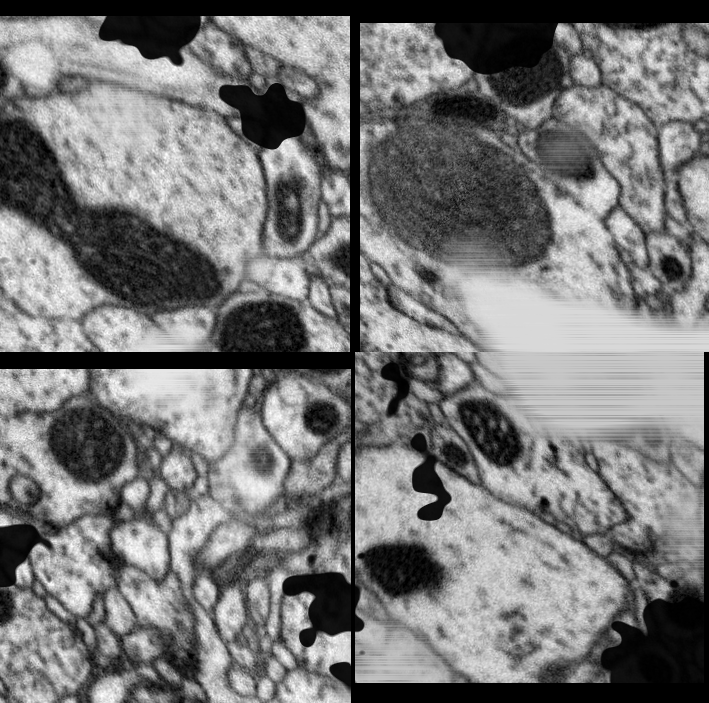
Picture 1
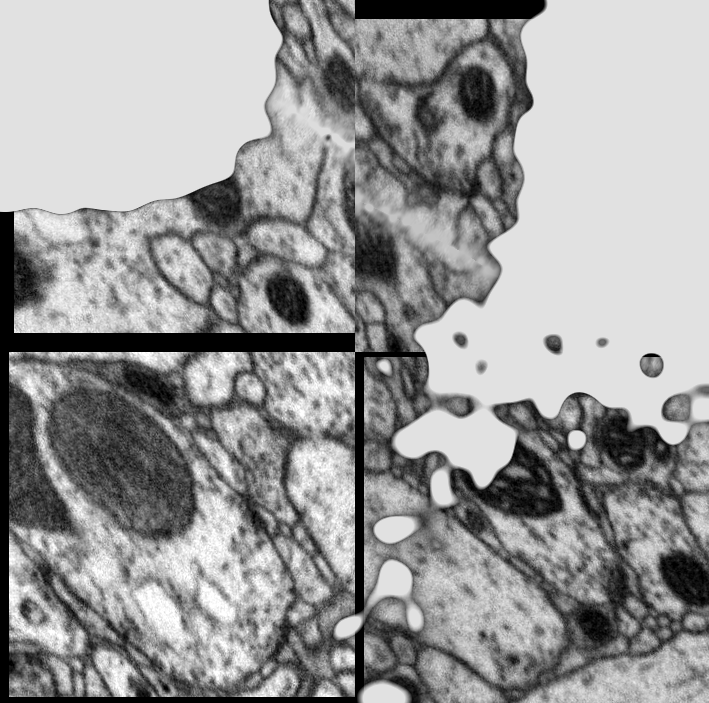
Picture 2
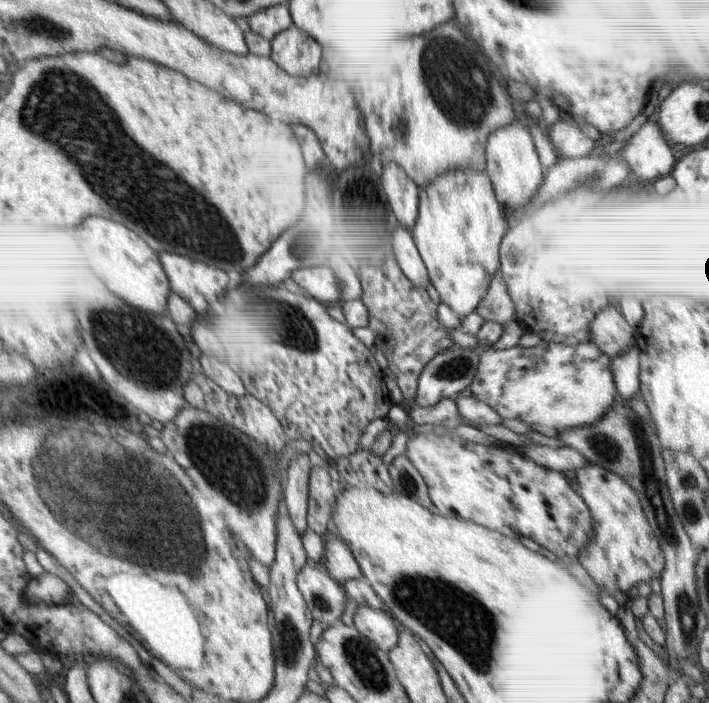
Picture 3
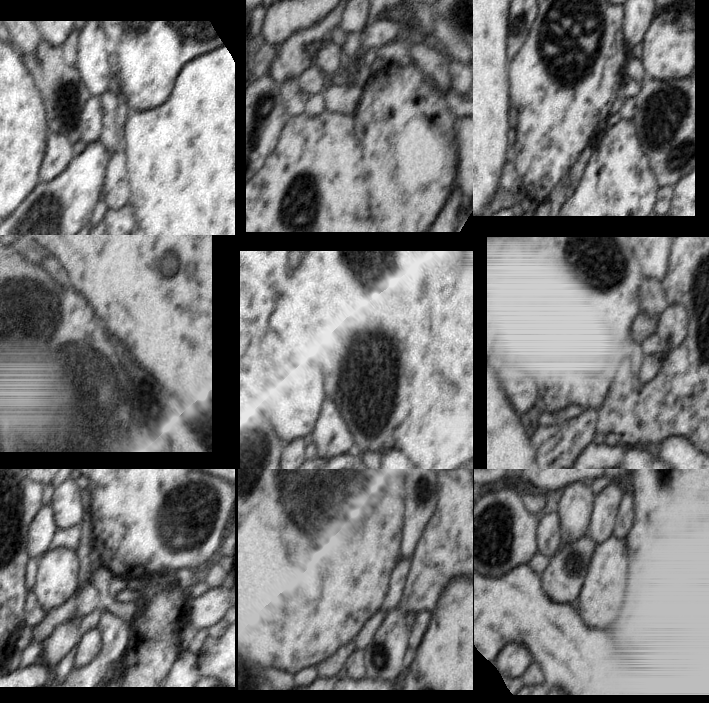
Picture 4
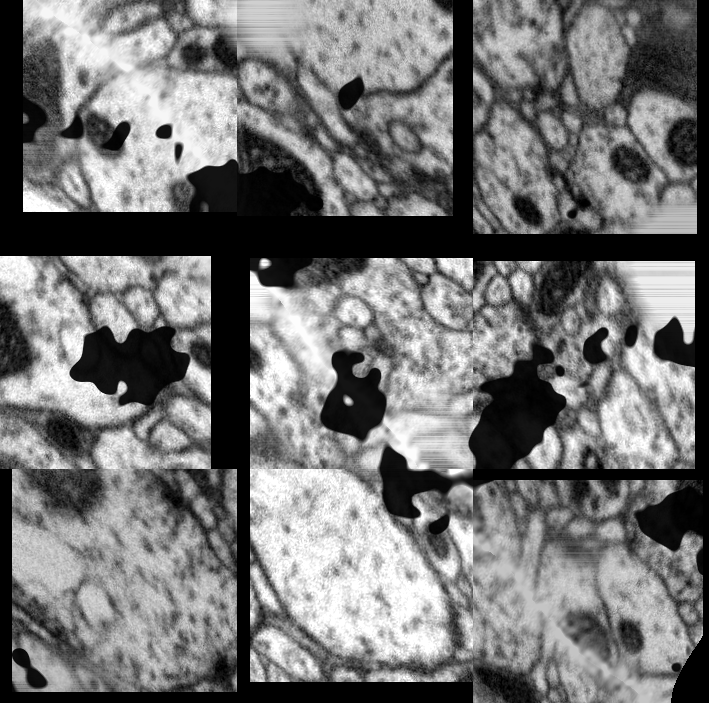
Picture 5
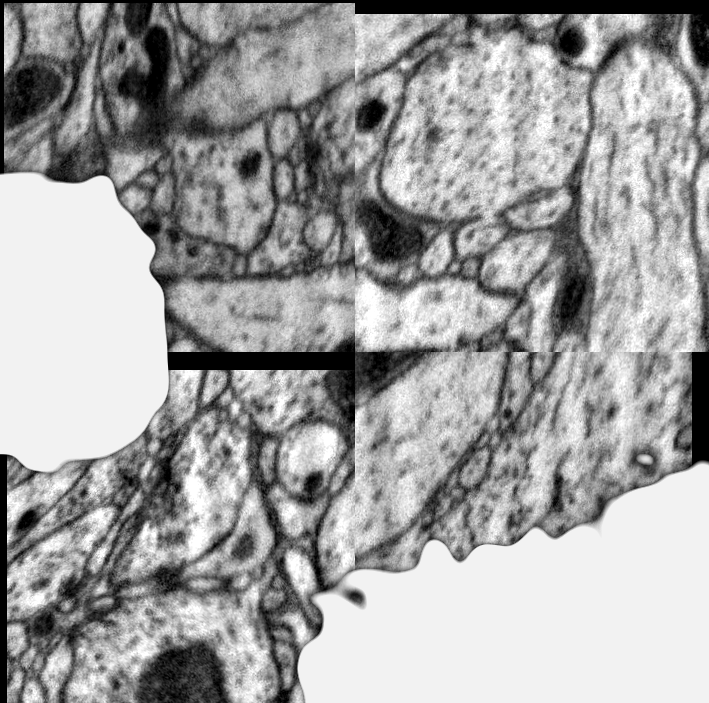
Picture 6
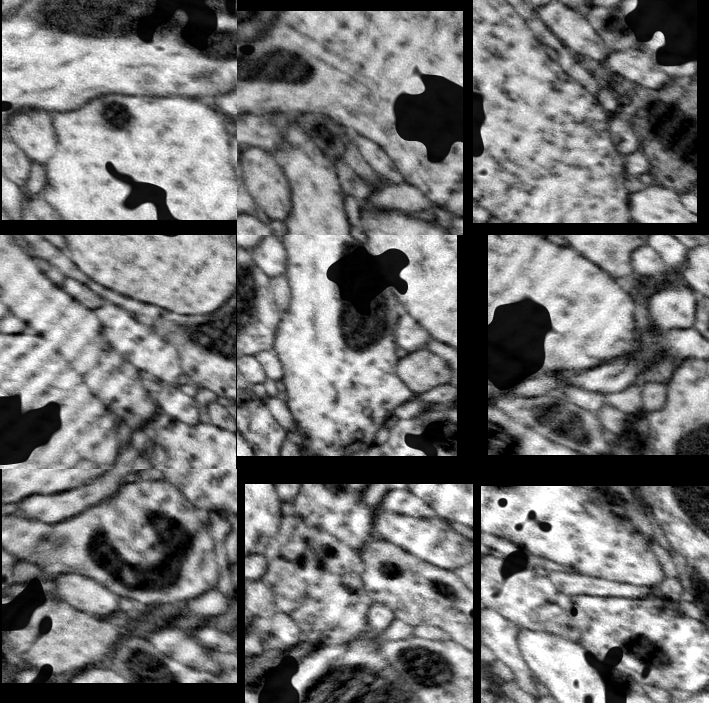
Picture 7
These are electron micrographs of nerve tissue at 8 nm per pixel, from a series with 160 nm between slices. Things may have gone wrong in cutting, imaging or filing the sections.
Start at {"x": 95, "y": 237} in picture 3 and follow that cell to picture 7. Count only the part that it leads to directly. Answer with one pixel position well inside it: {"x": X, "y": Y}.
{"x": 272, "y": 191}

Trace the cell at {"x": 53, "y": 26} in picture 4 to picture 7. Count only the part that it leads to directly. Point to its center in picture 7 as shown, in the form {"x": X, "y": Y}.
{"x": 33, "y": 133}

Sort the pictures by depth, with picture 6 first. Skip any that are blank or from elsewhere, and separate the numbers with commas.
6, 7, 5, 2, 4, 1, 3

